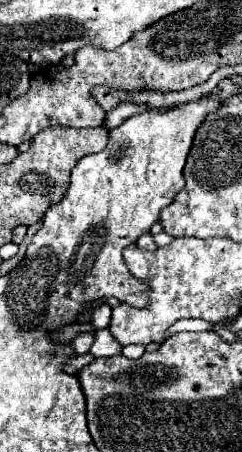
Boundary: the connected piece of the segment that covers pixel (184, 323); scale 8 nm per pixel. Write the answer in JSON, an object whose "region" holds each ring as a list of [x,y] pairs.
{"region":[[[181,319],[174,323],[165,335],[166,339],[182,331],[185,332],[201,332],[201,331],[211,331],[213,329],[213,324],[206,322],[202,319]]]}

